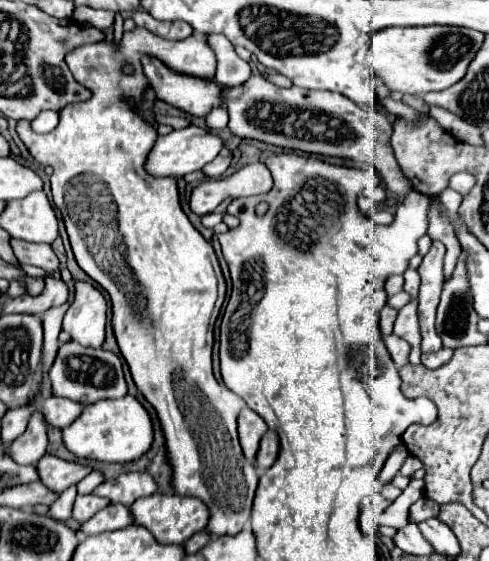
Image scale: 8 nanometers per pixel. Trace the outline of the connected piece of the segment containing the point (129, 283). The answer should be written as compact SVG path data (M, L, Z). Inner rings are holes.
M135 27L133 31L125 31L119 43L101 41L81 45L67 53L65 61L73 77L81 85L91 87L93 97L89 101L71 103L65 107L59 115L59 125L51 133L33 133L29 121L17 121L17 133L39 163L53 167L53 201L63 215L75 259L79 267L111 297L113 331L121 355L129 363L137 389L155 407L163 425L169 461L173 463L175 493L199 497L207 503L211 509L211 519L205 529L213 531L213 535L235 535L249 521L251 503L257 489L257 471L245 459L237 439L237 415L245 407L245 401L239 395L233 395L227 387L221 387L215 381L211 367L213 345L207 341L207 331L211 311L217 301L217 277L213 271L217 255L211 243L205 241L205 237L183 213L177 177L153 177L143 167L151 147L157 141L157 129L135 113L135 103L139 103L145 89L149 89L149 81L141 71L143 55L163 61L175 73L199 79L213 79L217 69L215 55L207 45L205 35L193 33L191 39L185 41L165 41L145 29ZM123 63L131 63L135 67L131 77L121 73Z

